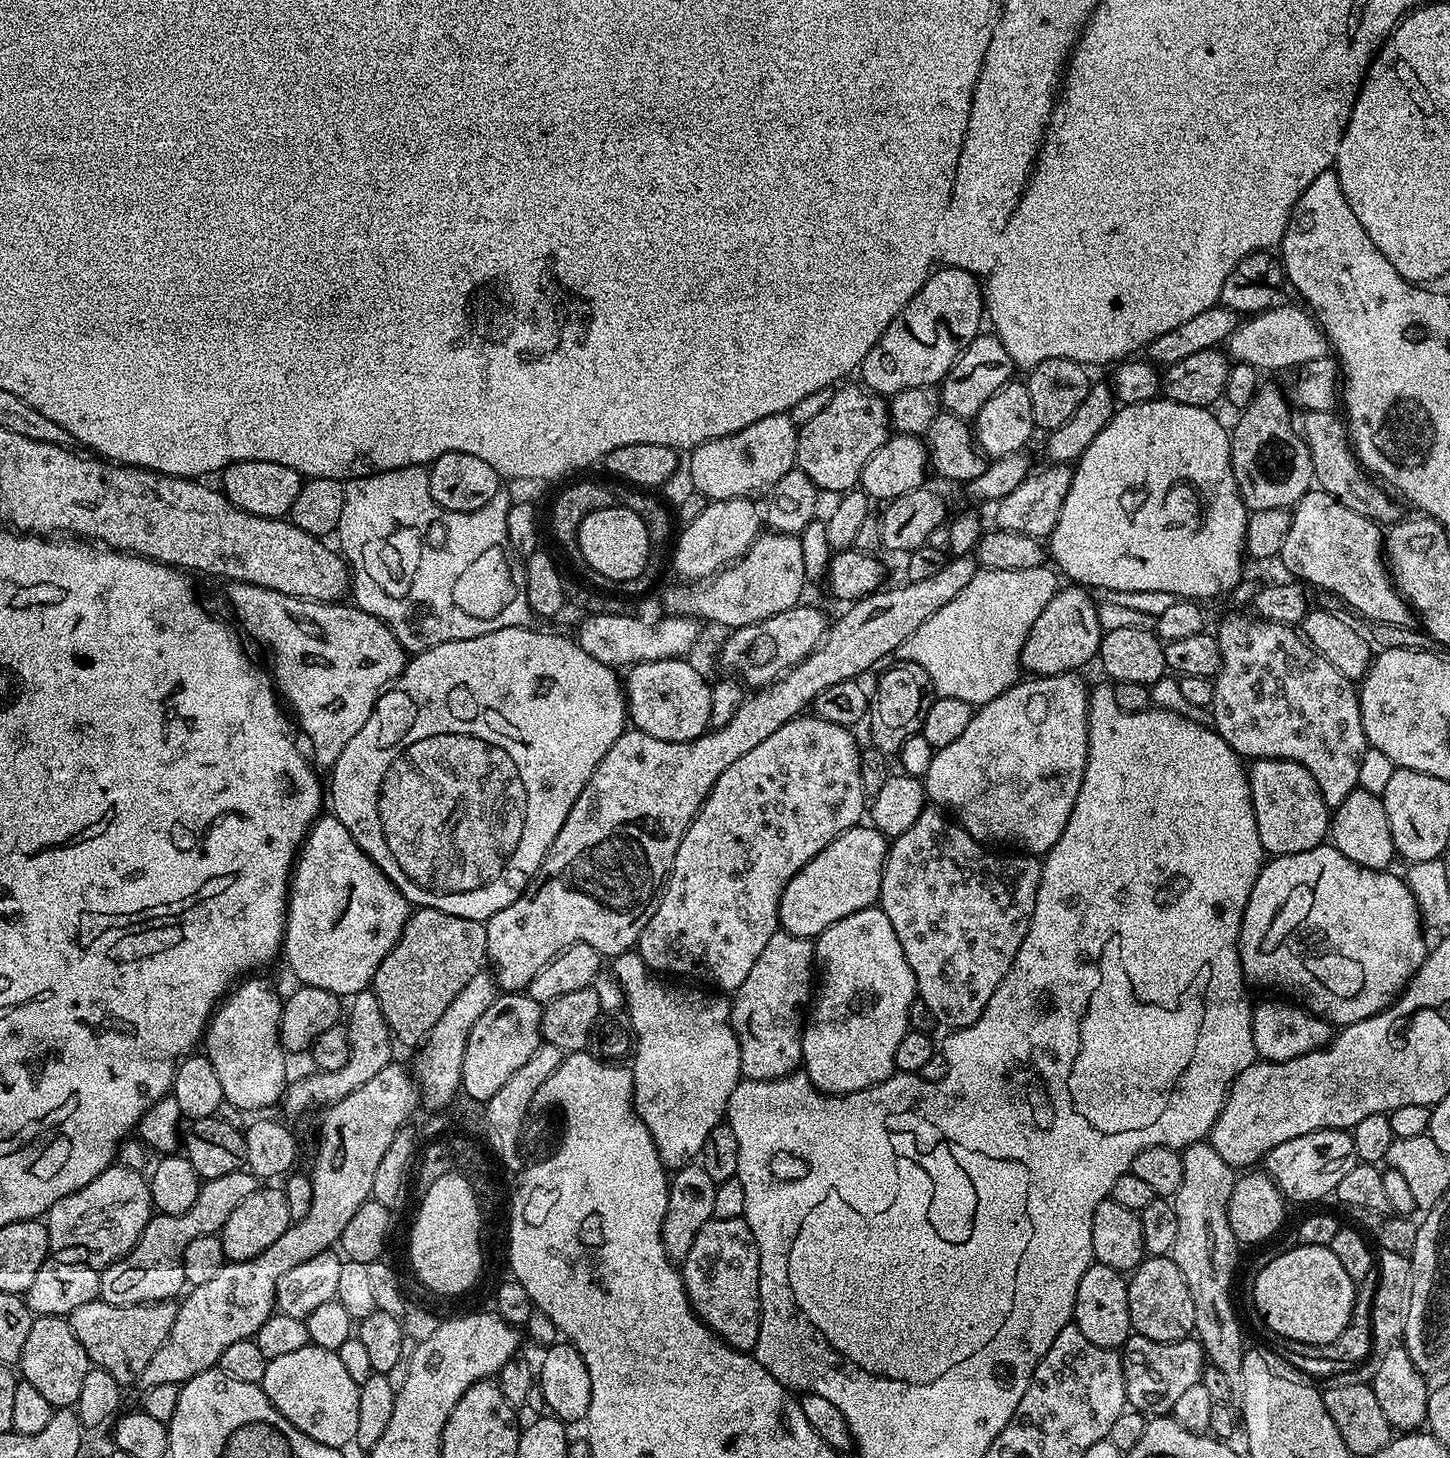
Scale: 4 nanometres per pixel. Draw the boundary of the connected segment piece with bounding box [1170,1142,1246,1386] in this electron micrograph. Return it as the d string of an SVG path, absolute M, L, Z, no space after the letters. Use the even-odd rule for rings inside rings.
M1211 1142L1191 1144L1183 1149L1180 1161L1182 1162L1182 1182L1174 1197L1178 1214L1178 1238L1174 1238L1170 1255L1178 1266L1178 1270L1182 1270L1186 1278L1186 1286L1190 1286L1190 1298L1194 1298L1196 1307L1195 1335L1204 1347L1207 1363L1213 1368L1222 1370L1222 1374L1226 1374L1226 1378L1230 1378L1232 1385L1236 1386L1240 1383L1242 1358L1246 1351L1244 1332L1240 1329L1240 1320L1236 1317L1235 1306L1232 1305L1232 1275L1236 1272L1238 1241L1234 1238L1234 1230L1230 1230L1228 1203L1236 1185L1237 1173L1226 1162L1222 1162L1218 1150L1214 1150Z

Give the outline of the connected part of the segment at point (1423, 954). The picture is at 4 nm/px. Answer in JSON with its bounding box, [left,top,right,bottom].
[1240,843,1430,1026]

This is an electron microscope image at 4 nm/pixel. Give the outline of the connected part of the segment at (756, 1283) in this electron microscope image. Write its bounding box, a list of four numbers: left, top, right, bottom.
[682,1218,760,1353]

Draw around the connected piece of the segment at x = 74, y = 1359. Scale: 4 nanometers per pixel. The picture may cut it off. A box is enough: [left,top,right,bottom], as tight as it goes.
[18,1316,89,1409]

